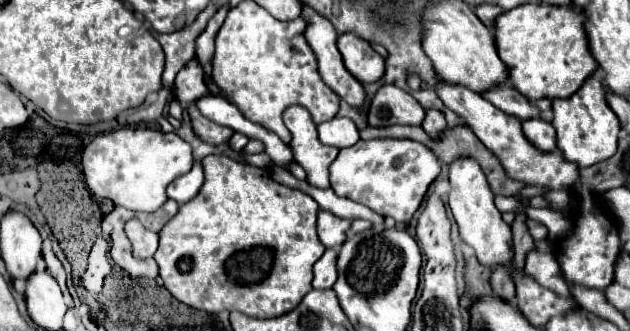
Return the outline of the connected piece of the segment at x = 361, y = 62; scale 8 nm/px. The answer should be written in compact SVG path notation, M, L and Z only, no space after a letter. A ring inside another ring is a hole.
M342 34L338 38L338 50L344 58L346 70L358 78L358 82L372 84L384 76L384 58L356 34Z

